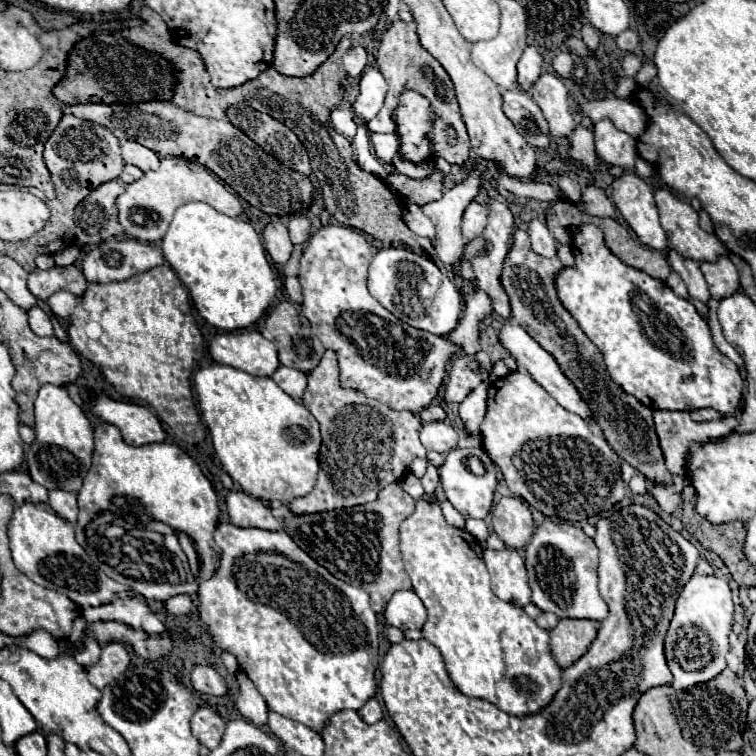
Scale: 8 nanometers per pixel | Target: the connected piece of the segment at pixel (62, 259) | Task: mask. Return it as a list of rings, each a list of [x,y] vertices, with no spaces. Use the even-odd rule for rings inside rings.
[[[71,245],[65,248],[64,250],[55,253],[53,255],[55,265],[63,267],[63,266],[68,266],[69,264],[74,264],[81,254],[80,249],[79,248],[76,249],[76,247],[77,247],[76,245]],[[69,249],[71,250],[70,254],[69,251],[67,251]]]

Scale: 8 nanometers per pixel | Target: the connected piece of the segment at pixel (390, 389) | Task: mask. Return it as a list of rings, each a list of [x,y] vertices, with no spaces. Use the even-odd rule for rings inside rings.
[[[329,224],[319,228],[309,242],[305,244],[301,256],[299,284],[303,290],[301,310],[311,324],[313,334],[323,342],[325,348],[337,352],[339,358],[339,378],[343,388],[359,390],[377,402],[383,402],[391,410],[409,410],[419,412],[431,404],[437,396],[439,386],[445,378],[447,360],[457,354],[457,348],[447,342],[443,336],[435,336],[417,328],[407,326],[399,318],[395,318],[387,308],[383,308],[367,290],[367,268],[371,264],[373,252],[363,234],[355,228]]]

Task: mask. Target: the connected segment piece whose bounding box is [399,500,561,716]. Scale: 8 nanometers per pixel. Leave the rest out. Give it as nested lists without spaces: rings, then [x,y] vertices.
[[[419,500],[415,512],[401,522],[399,538],[403,564],[411,578],[413,590],[427,608],[427,622],[421,630],[423,638],[441,650],[453,684],[465,696],[483,698],[515,716],[533,714],[547,706],[561,688],[561,668],[551,656],[549,632],[539,628],[521,606],[503,602],[491,592],[489,574],[483,564],[483,550],[475,536],[447,524],[437,502]]]

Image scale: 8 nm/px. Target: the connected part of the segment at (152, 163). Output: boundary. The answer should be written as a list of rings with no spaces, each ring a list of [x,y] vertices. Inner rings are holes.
[[[133,140],[121,142],[121,154],[123,154],[123,162],[125,164],[133,164],[133,166],[141,168],[143,172],[159,168],[157,154],[153,150],[149,150],[149,148],[133,142]]]

